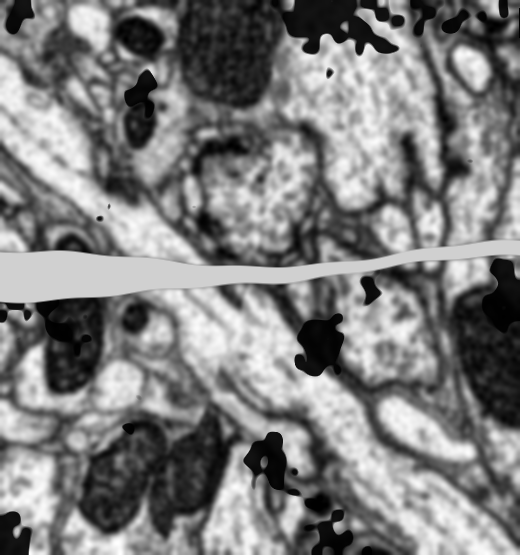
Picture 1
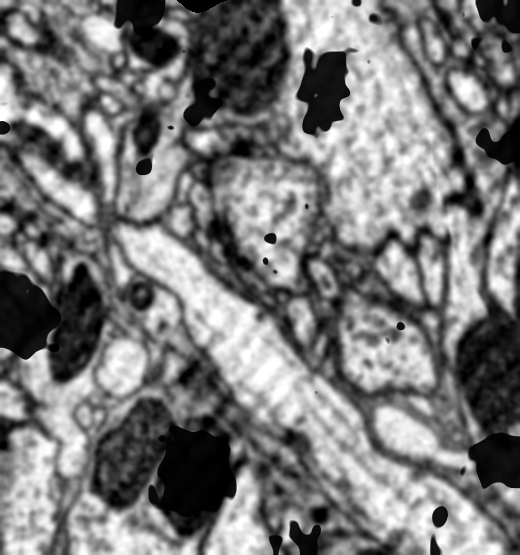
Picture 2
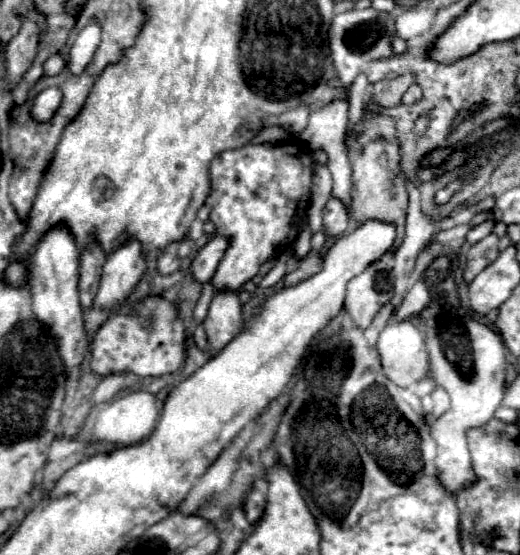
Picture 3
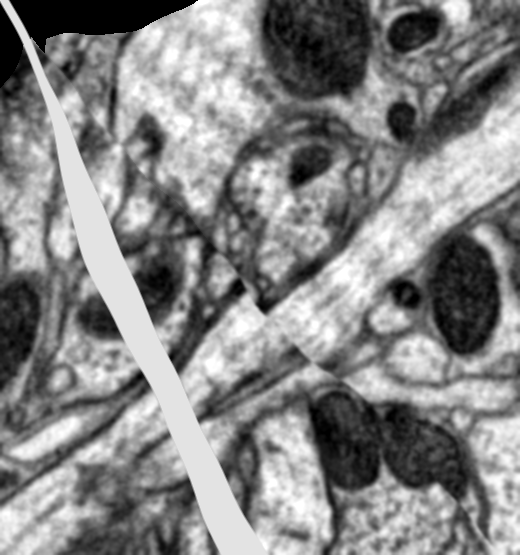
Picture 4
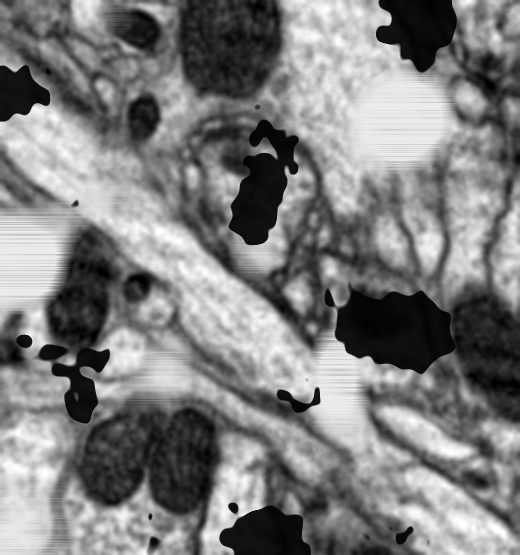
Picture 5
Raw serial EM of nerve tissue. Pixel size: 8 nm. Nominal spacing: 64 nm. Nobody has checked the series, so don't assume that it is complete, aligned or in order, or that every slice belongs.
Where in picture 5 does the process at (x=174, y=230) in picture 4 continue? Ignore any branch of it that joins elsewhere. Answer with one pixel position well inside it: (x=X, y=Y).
(x=346, y=249)

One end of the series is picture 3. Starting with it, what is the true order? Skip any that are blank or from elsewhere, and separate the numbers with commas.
3, 2, 1, 5, 4

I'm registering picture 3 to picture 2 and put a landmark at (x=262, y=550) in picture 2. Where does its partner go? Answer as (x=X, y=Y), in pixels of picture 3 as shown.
(x=261, y=538)

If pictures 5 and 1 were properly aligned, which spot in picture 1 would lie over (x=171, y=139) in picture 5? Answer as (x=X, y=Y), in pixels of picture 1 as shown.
(x=168, y=144)

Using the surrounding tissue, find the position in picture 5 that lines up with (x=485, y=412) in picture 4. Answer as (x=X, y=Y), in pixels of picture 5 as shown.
(x=58, y=407)

